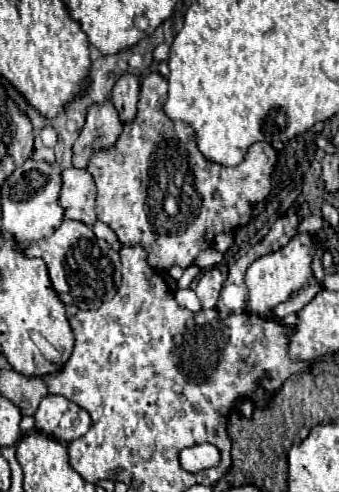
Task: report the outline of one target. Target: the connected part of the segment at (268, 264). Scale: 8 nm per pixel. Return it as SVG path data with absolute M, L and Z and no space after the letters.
M296 234L284 248L254 260L246 272L246 286L248 286L248 310L252 314L268 312L270 308L286 302L294 292L302 290L302 286L312 276L312 236L310 234Z

